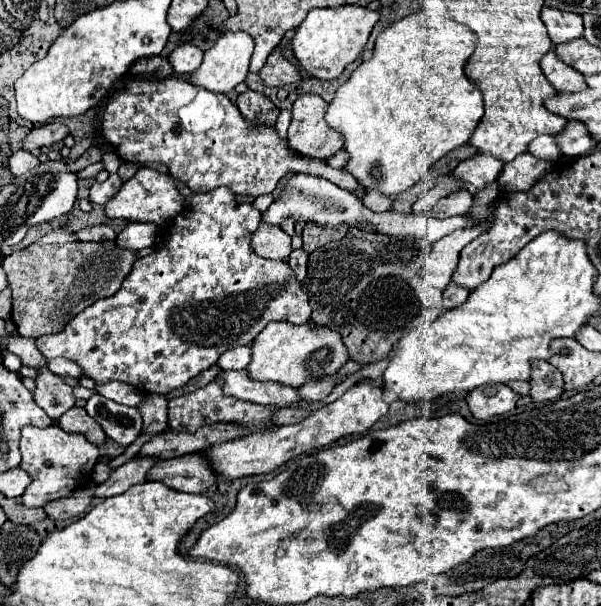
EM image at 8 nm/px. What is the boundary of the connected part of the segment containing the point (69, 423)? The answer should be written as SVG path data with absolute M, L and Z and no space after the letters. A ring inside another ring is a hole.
M73 407L69 409L61 419L59 425L63 431L71 431L71 433L81 433L85 435L87 441L91 441L93 445L103 445L105 443L105 433L103 429L97 425L97 421L93 421L87 411L83 407Z

